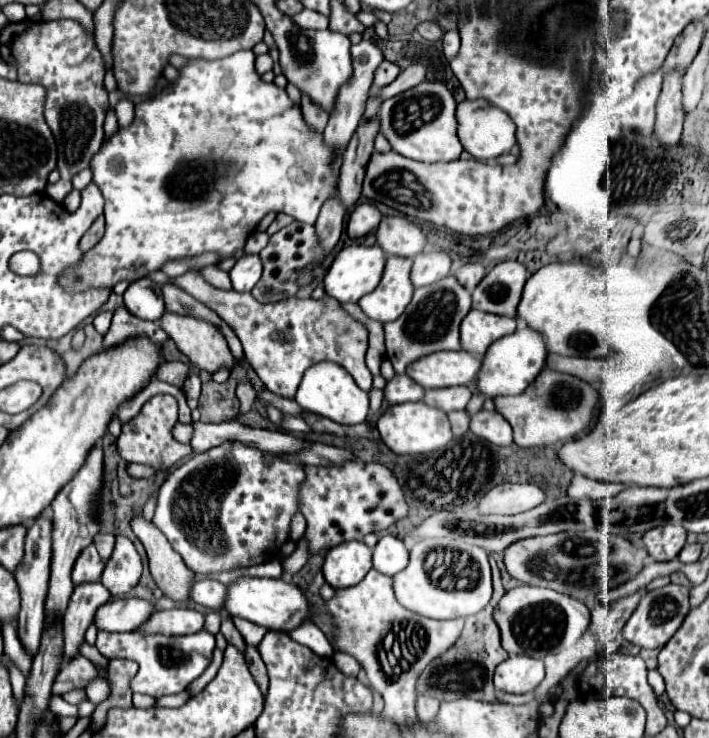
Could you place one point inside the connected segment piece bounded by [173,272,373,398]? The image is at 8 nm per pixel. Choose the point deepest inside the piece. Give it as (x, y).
(281, 340)

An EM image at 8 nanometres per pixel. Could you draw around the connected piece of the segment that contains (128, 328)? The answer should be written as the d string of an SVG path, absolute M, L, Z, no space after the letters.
M119 306L119 308L113 312L111 328L109 328L109 332L105 334L105 338L103 338L103 348L117 346L117 344L125 342L127 338L133 338L133 336L139 336L139 334L149 336L149 338L151 338L153 342L157 342L157 344L163 344L163 342L167 340L167 334L157 326L157 322L139 320L137 316L129 314L129 310L127 310L125 306Z

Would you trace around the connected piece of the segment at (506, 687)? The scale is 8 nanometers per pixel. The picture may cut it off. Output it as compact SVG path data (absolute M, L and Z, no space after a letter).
M507 653L507 660L501 662L495 670L495 688L511 694L527 694L535 690L545 678L543 660Z

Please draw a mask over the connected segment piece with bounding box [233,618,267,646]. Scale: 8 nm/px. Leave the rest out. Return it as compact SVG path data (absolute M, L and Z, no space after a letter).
M233 618L233 622L235 622L235 626L237 626L237 630L241 632L241 636L245 638L245 642L247 644L251 644L251 646L259 646L259 642L261 642L261 638L265 636L265 628L261 628L261 626L257 626L257 624L251 624L248 620L243 620L242 618Z

